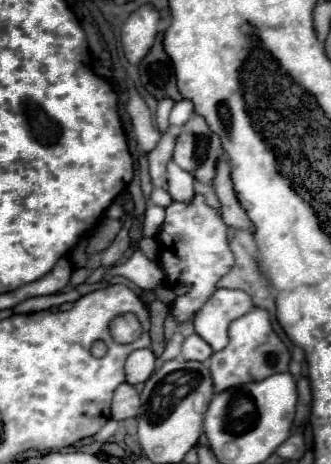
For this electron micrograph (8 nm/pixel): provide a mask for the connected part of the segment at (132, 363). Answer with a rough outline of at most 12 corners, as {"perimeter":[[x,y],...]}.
{"perimeter":[[135,350],[125,362],[129,384],[143,384],[155,368],[155,354]]}

